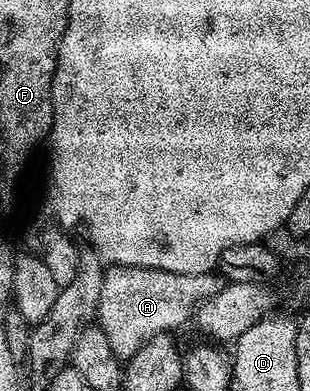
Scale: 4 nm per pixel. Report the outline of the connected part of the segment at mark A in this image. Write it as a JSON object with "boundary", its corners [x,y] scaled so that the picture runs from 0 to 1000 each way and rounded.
{"boundary":[[[400,683],[400,714],[374,724],[374,703],[355,701],[348,691],[339,696],[335,711],[348,716],[348,724],[329,729],[335,754],[319,754],[310,816],[355,877],[355,893],[368,893],[384,918],[394,923],[426,918],[455,882],[490,867],[494,854],[561,847],[561,839],[597,834],[613,821],[613,813],[594,806],[594,765],[581,765],[594,744],[581,744],[581,734],[594,734],[594,714],[619,714],[626,706],[626,701],[542,698],[532,691],[471,688],[468,683]]]}

